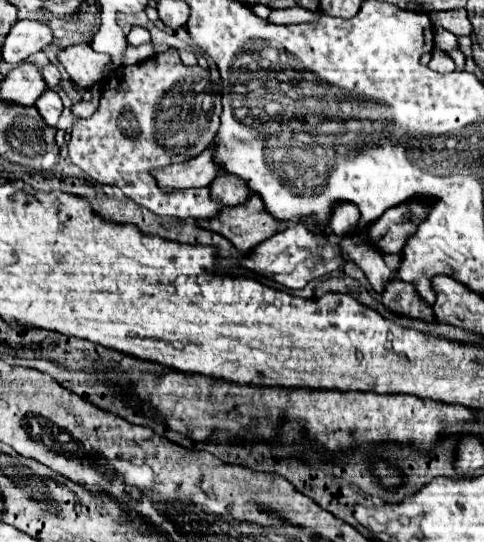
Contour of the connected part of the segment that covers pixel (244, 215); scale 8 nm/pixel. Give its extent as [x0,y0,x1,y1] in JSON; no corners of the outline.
[197,195,281,253]

